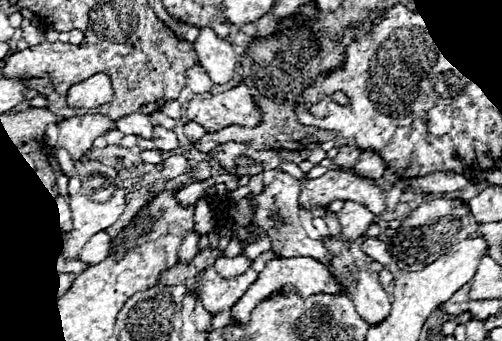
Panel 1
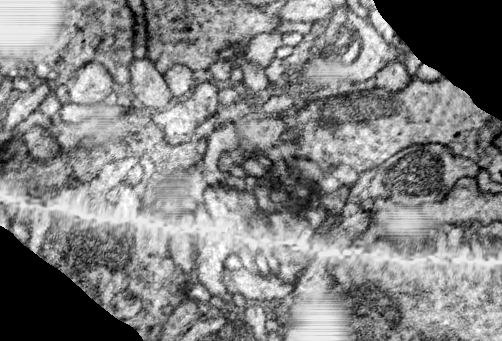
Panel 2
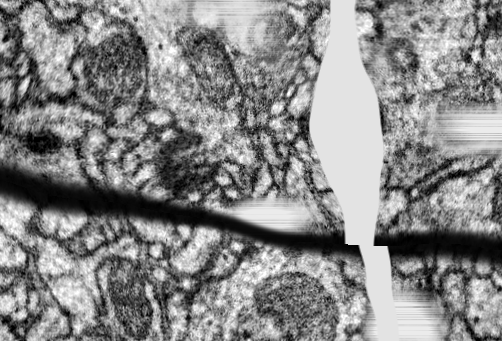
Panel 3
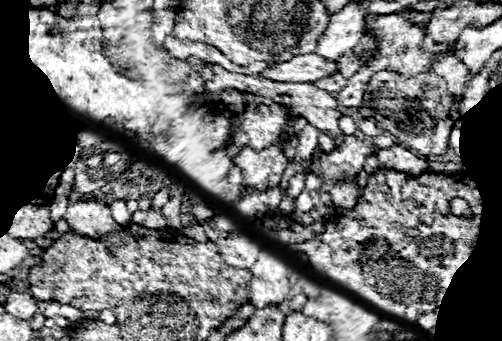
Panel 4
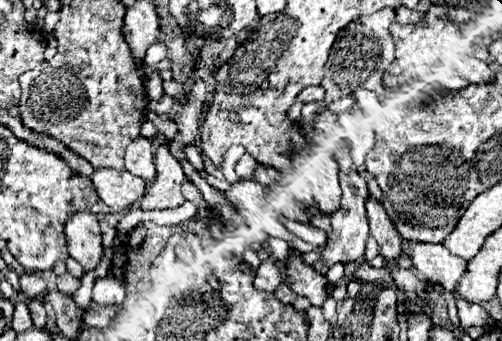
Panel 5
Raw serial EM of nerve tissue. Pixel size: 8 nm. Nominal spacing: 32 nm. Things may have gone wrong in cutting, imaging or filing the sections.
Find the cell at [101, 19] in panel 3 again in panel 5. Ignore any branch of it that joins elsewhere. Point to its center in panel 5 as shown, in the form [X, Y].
[362, 53]

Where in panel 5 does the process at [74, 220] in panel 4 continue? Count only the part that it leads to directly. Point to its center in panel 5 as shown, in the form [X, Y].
[141, 26]

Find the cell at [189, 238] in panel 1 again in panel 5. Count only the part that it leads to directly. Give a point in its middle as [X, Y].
[312, 94]

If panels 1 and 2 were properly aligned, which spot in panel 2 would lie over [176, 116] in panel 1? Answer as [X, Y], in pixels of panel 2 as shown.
[226, 78]

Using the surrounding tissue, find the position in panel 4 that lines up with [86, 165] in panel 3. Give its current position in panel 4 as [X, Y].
[194, 39]

